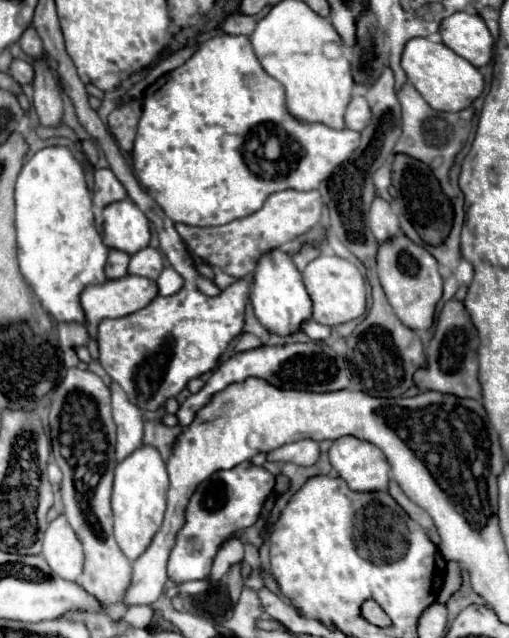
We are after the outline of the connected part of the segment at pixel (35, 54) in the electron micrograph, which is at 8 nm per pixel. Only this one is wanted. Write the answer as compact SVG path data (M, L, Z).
M28 27L28 29L22 33L22 37L20 37L18 43L20 43L22 51L24 51L26 55L30 55L32 59L38 59L38 57L44 57L44 55L46 55L46 53L44 53L42 39L38 37L38 33L36 33L34 27Z

